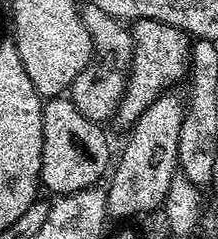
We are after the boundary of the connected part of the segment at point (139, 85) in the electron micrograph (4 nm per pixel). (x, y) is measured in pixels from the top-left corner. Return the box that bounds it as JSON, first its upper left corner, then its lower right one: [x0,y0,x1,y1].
[117,19,192,125]

